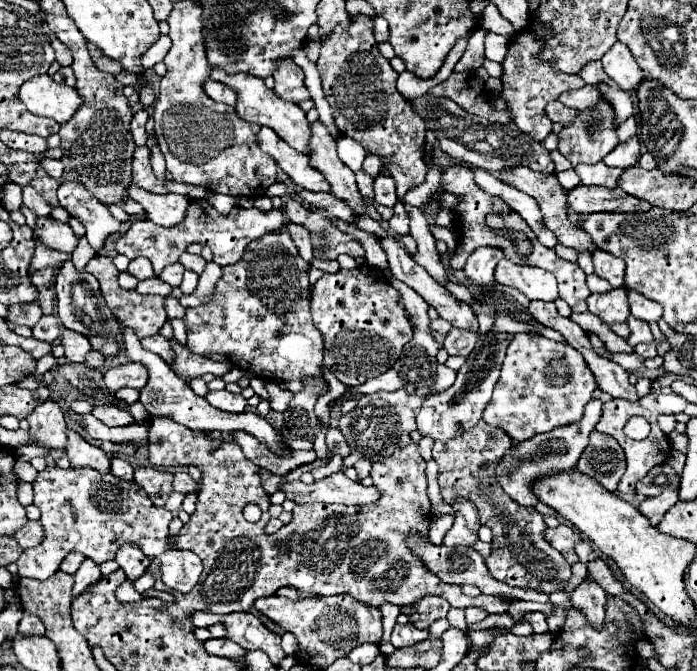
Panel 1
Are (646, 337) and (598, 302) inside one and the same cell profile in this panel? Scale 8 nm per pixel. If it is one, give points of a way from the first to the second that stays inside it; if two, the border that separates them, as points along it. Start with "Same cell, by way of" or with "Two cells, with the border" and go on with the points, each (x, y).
Two cells, with the border (626, 339), (630, 334), (627, 320), (631, 314)

